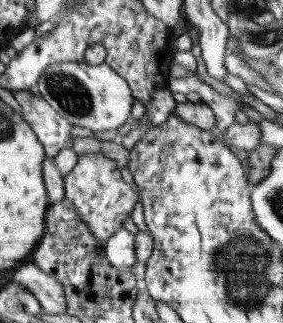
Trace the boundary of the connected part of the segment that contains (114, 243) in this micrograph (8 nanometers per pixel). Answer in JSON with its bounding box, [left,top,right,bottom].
[103,227,137,271]

